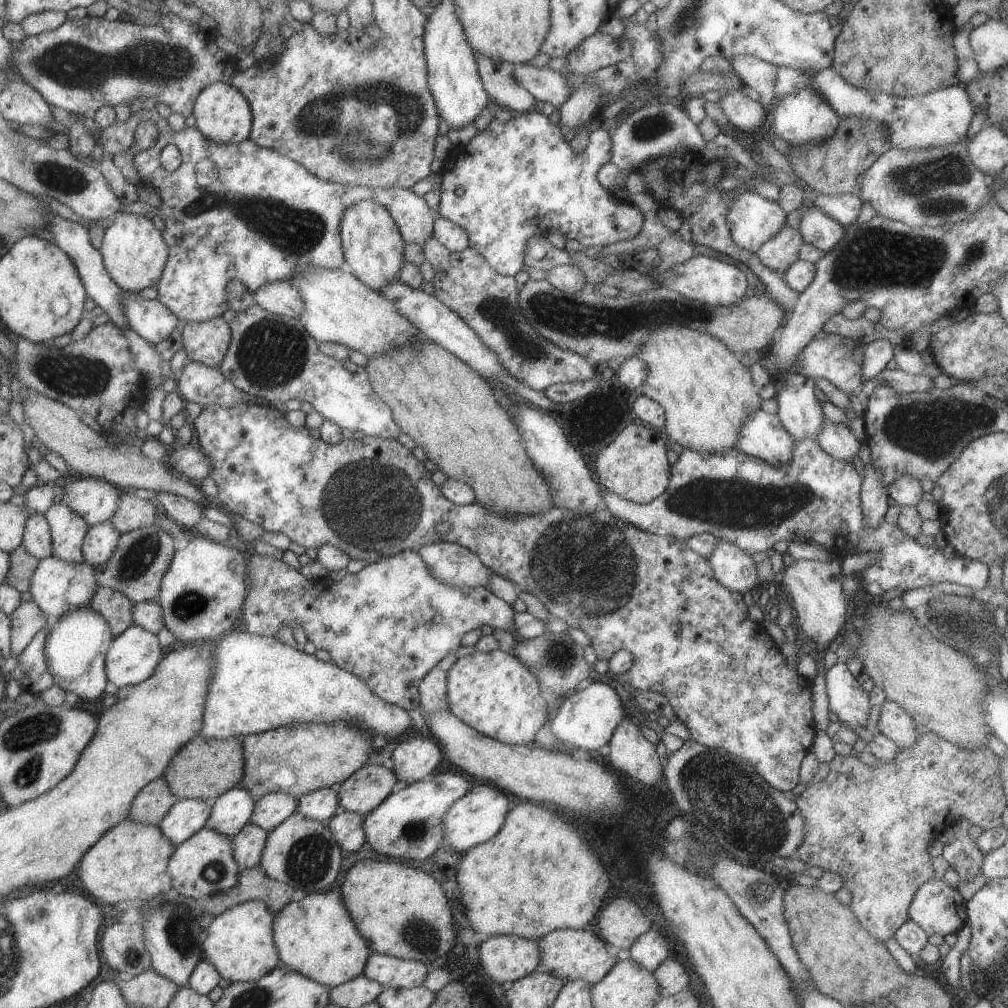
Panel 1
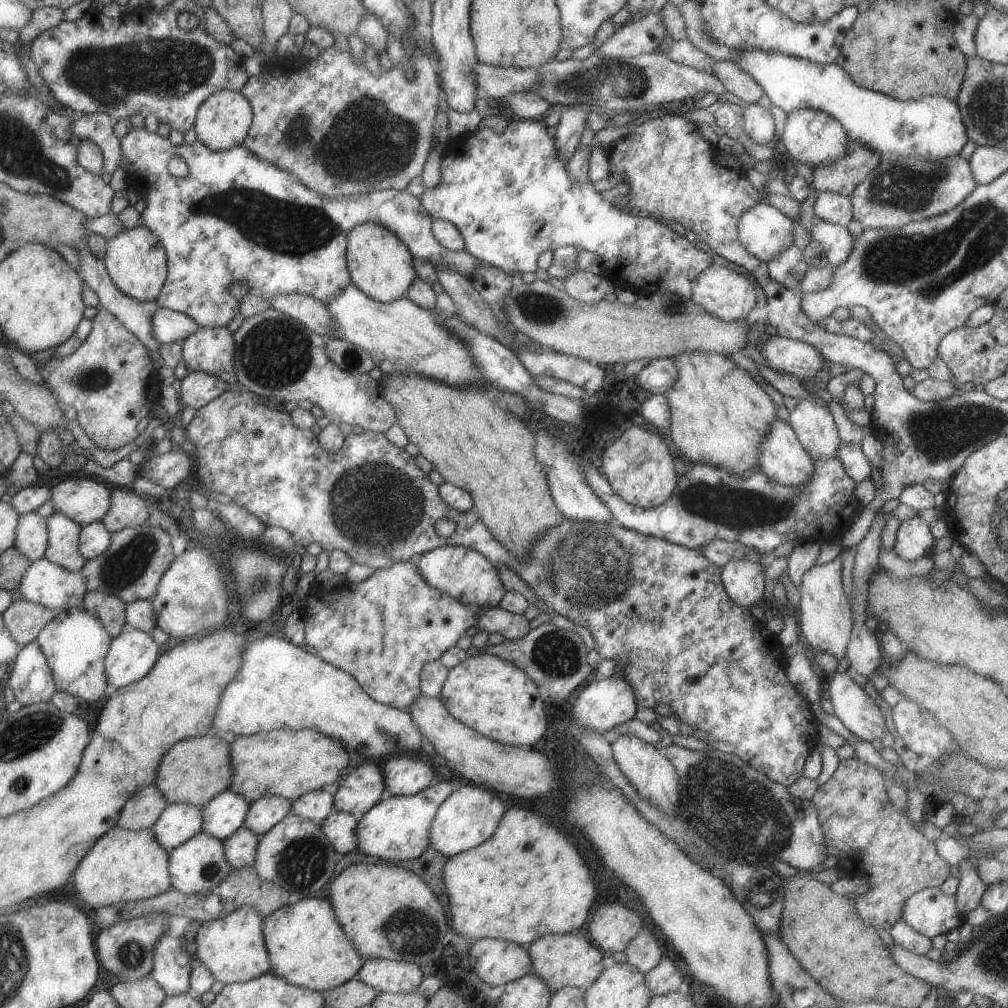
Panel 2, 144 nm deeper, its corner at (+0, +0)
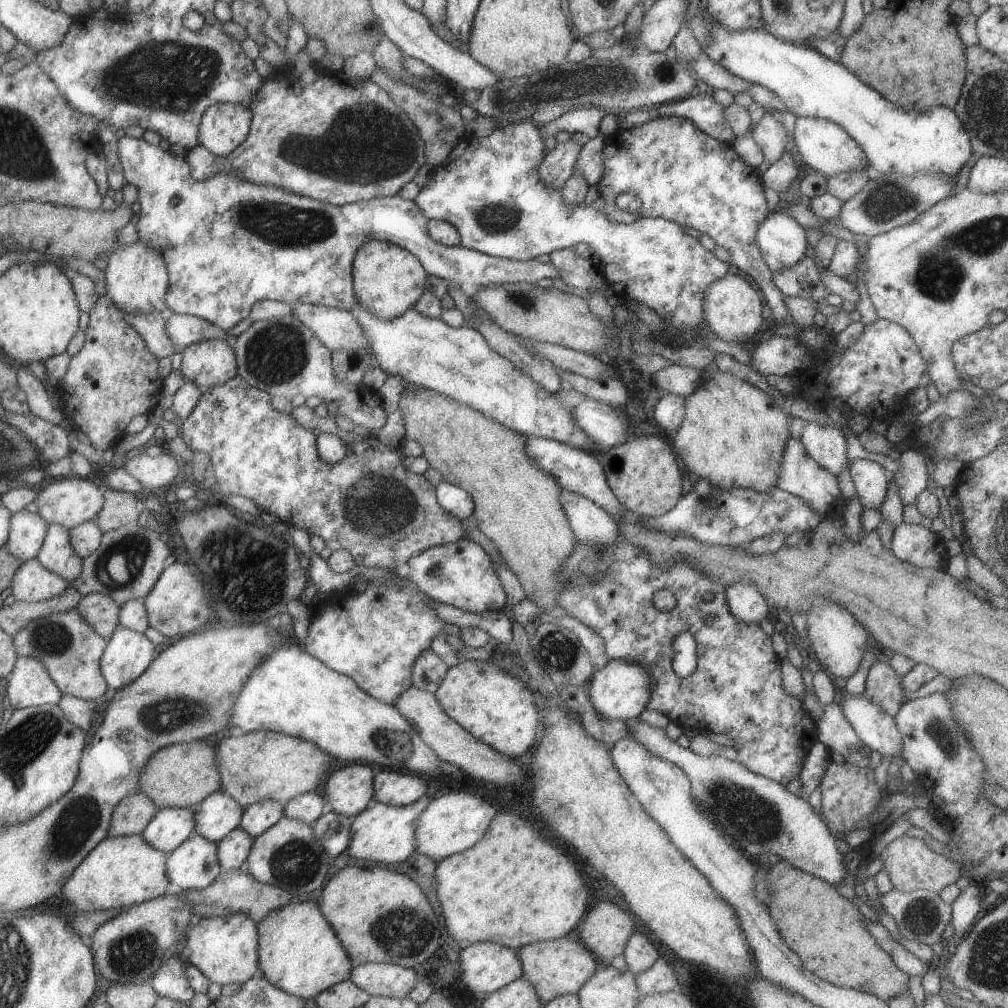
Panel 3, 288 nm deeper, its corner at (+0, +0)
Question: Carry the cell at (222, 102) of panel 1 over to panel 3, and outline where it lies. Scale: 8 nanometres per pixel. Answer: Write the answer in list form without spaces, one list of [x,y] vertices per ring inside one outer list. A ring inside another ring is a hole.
[[[213,102],[201,114],[197,142],[215,158],[223,158],[245,142],[251,120],[253,112],[243,104]]]

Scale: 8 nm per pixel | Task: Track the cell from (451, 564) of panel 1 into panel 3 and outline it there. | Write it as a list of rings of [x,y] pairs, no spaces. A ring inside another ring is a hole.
[[[459,540],[447,546],[437,546],[429,548],[415,558],[407,560],[407,578],[415,582],[415,586],[429,596],[431,600],[439,604],[453,606],[463,612],[487,612],[487,610],[497,610],[505,612],[507,606],[507,594],[503,592],[501,580],[493,568],[491,558],[485,554],[485,550],[471,542],[471,540]]]

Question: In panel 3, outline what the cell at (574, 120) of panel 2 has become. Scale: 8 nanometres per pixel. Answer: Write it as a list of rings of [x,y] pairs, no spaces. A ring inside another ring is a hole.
[[[569,138],[567,142],[561,142],[551,152],[547,152],[539,166],[541,182],[547,184],[547,188],[561,190],[575,172],[575,164],[579,160],[579,150],[581,150],[581,146]]]

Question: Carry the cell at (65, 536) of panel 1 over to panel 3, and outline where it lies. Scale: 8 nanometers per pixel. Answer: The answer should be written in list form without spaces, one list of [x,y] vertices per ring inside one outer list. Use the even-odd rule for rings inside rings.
[[[59,524],[47,526],[47,534],[37,554],[37,560],[43,568],[59,574],[71,584],[79,578],[83,570],[83,560],[75,554],[69,540],[71,540],[69,530],[65,526],[59,526]]]

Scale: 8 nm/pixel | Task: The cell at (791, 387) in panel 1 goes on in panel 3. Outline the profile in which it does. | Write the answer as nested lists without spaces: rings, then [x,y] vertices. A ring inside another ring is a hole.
[[[805,420],[799,436],[805,452],[821,466],[823,470],[831,472],[833,476],[839,476],[841,470],[847,466],[849,460],[845,458],[847,454],[847,440],[841,430],[837,430],[833,424],[819,424]]]

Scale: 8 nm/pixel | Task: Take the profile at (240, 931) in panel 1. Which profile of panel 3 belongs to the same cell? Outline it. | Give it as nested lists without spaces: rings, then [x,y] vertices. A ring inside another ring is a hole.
[[[231,914],[223,918],[199,918],[187,930],[187,946],[189,946],[189,962],[211,982],[221,984],[245,984],[259,970],[259,932],[257,924],[247,914]]]

